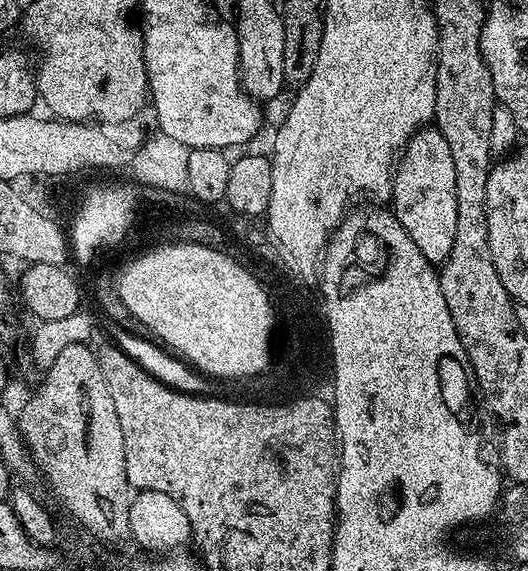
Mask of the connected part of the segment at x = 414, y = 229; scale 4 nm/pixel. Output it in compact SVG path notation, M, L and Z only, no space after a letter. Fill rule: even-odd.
M436 126L418 129L414 137L402 149L396 160L394 178L390 181L389 203L392 205L394 217L404 226L408 238L416 242L420 254L428 258L428 262L441 266L452 250L452 238L456 234L456 170L452 167L452 154L448 150L448 142L444 142L444 134Z

